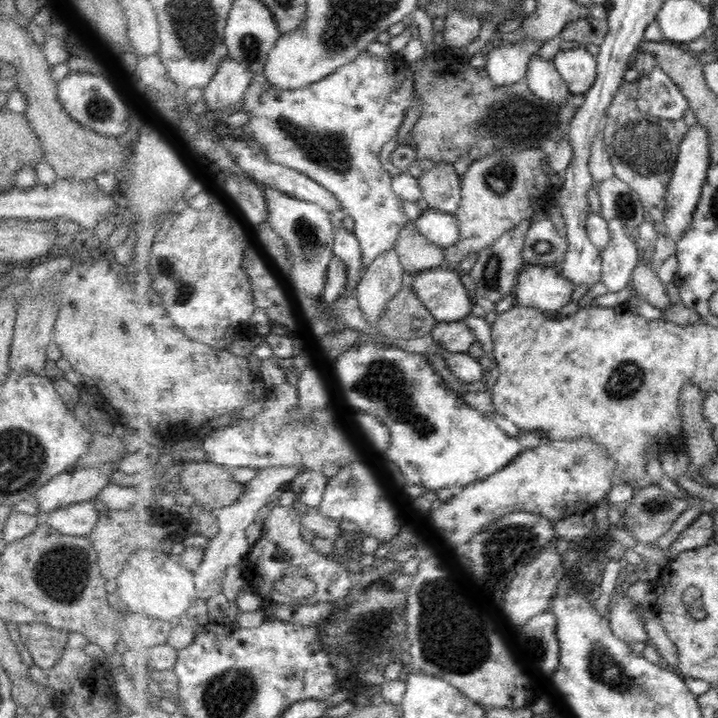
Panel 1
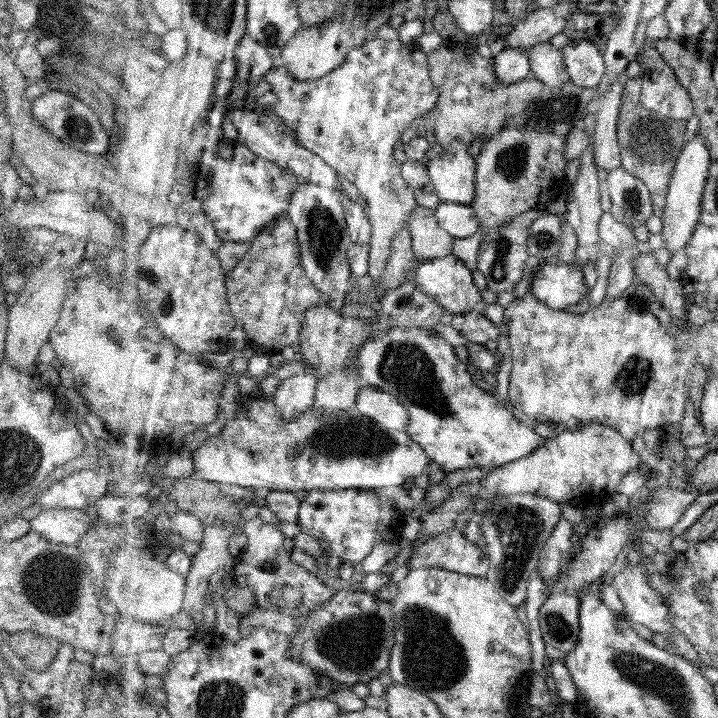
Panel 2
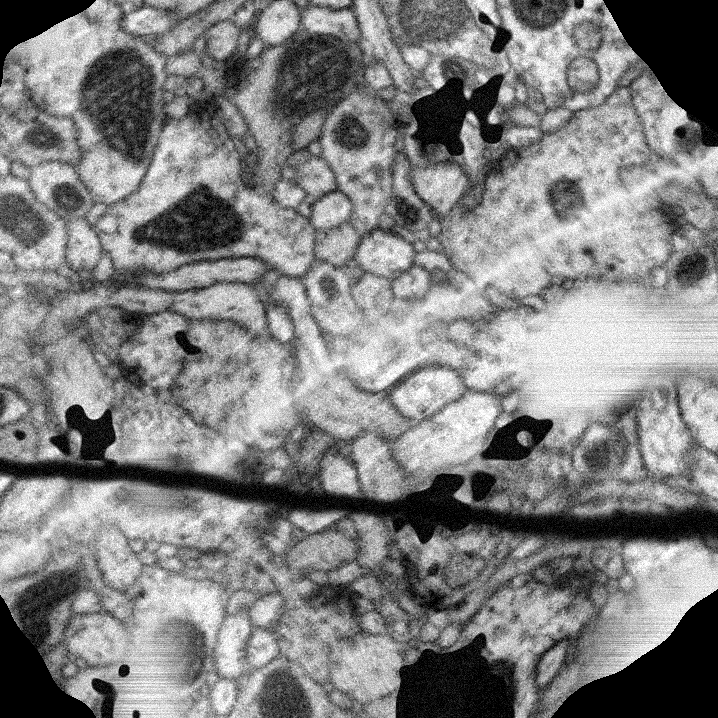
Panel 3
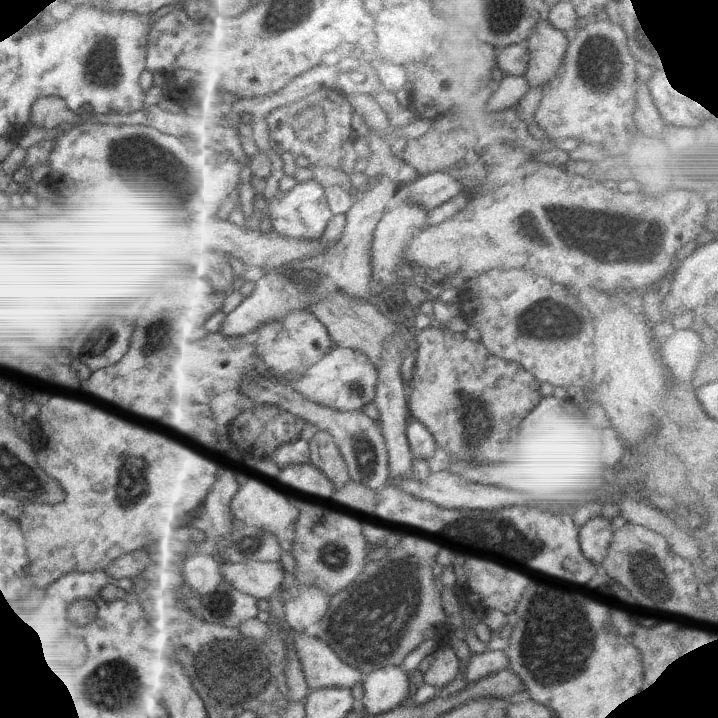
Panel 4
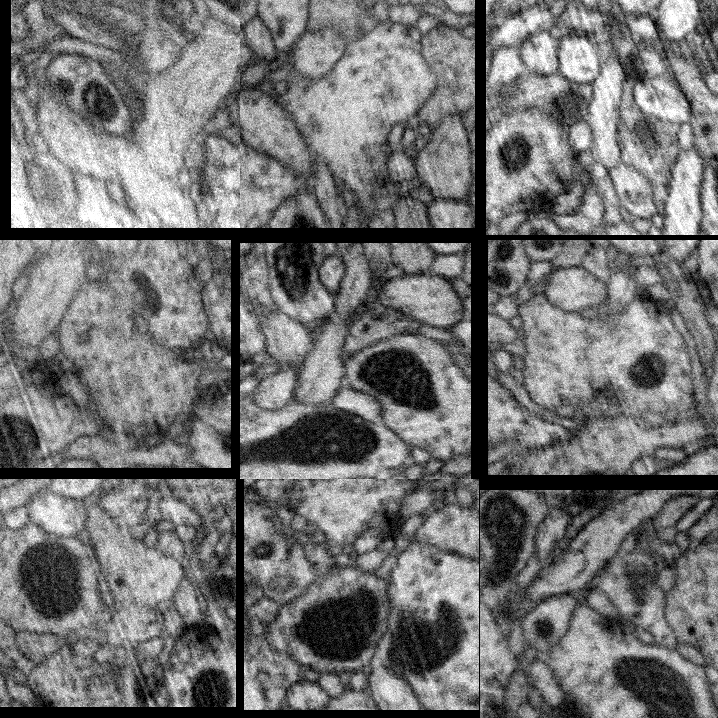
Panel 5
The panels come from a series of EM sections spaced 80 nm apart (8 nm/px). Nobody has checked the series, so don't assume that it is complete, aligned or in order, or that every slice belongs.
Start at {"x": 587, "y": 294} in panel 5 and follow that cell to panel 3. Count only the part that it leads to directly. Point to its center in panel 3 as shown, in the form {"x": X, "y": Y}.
{"x": 443, "y": 186}

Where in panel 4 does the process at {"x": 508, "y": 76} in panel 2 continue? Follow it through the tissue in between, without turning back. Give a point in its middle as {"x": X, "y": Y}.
{"x": 383, "y": 689}

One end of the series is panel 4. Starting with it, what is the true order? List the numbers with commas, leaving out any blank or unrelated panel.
4, 3, 1, 2, 5

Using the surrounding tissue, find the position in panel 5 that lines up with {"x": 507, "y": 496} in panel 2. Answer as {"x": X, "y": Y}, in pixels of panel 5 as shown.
{"x": 506, "y": 496}

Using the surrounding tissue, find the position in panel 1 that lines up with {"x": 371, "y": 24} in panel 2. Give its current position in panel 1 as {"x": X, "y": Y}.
{"x": 356, "y": 35}

